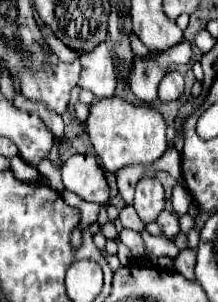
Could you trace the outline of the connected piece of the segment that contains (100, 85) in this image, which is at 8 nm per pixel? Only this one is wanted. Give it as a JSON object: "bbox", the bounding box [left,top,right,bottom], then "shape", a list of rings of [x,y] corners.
{"bbox":[78,42,116,98],"shape":[[[102,42],[102,46],[94,48],[90,54],[82,54],[80,62],[82,62],[82,72],[78,86],[90,90],[96,98],[114,96],[116,70],[108,46]]]}

